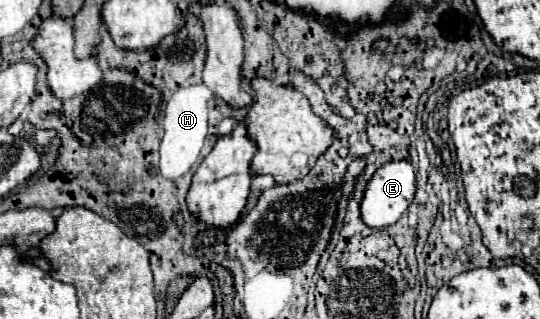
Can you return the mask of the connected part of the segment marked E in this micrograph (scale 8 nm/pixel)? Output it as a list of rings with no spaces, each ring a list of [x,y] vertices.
[[[398,160],[398,162],[388,162],[382,168],[376,170],[372,180],[368,182],[368,190],[364,194],[364,202],[360,206],[360,214],[366,226],[370,228],[384,228],[392,226],[412,204],[416,194],[416,174],[414,166],[410,160]]]

